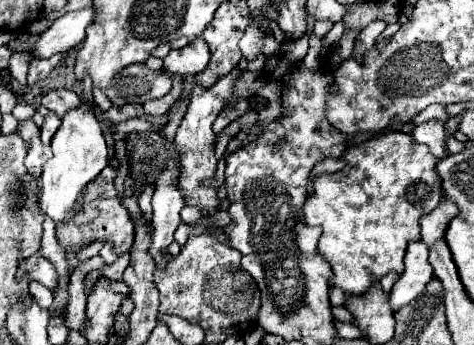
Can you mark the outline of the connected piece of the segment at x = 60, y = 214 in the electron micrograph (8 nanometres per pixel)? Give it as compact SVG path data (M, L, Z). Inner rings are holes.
M77 81L75 83L75 93L81 97L83 105L79 109L71 109L63 115L59 133L53 135L51 139L51 149L53 157L43 165L41 173L41 193L39 193L39 211L49 215L55 225L67 223L69 219L75 217L75 205L79 201L79 195L91 183L103 167L109 165L109 151L103 133L93 127L97 125L95 117L95 107L93 107L93 95L91 95L91 81ZM73 145L77 145L77 151L73 151Z

